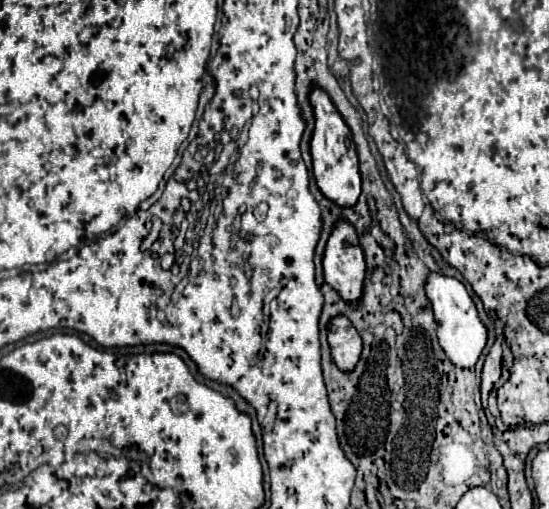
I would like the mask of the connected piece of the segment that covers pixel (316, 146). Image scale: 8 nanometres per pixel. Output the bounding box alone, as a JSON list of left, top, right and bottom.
[308,86,360,206]

